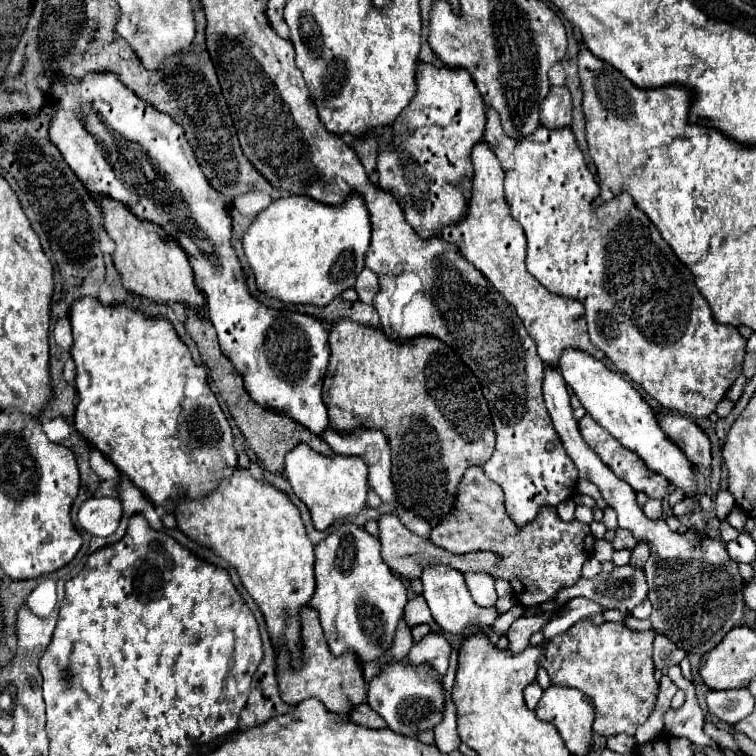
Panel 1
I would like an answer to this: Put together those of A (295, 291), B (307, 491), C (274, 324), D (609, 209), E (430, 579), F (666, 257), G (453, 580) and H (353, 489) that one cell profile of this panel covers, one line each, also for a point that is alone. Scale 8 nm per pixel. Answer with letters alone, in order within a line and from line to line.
A
B H
C
D F
E G

